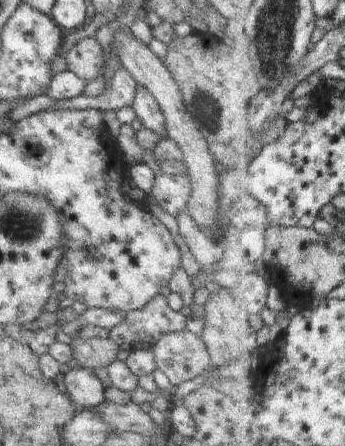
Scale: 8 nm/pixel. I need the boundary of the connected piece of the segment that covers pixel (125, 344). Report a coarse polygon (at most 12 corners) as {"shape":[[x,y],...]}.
{"shape":[[163,295],[129,311],[109,338],[123,350],[151,349],[181,332],[186,317]]}

